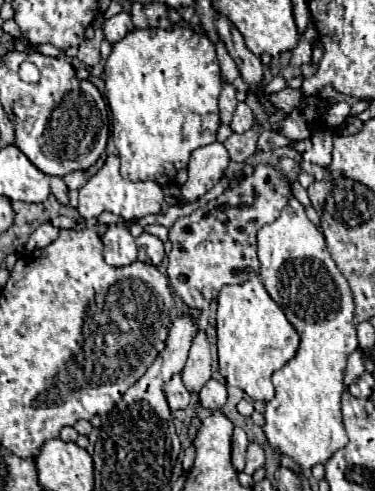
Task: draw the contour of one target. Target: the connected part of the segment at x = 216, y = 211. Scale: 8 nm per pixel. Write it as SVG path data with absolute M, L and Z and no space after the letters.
M258 163L256 171L246 177L236 189L224 191L218 199L206 203L206 209L196 209L188 217L180 217L172 229L170 229L170 243L172 249L168 253L168 277L174 293L190 307L196 311L208 309L210 301L214 301L224 285L230 283L244 283L250 277L254 277L260 269L258 257L256 257L256 233L262 229L266 223L272 223L284 205L288 203L288 179L272 165Z

